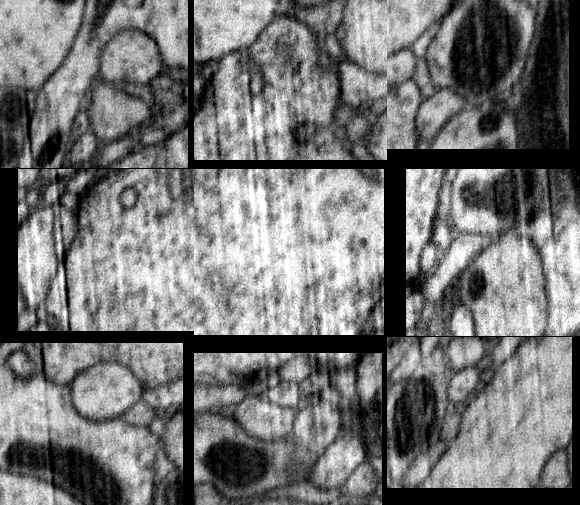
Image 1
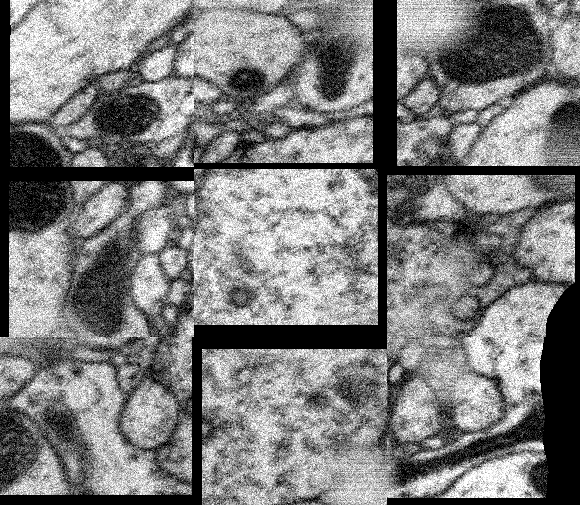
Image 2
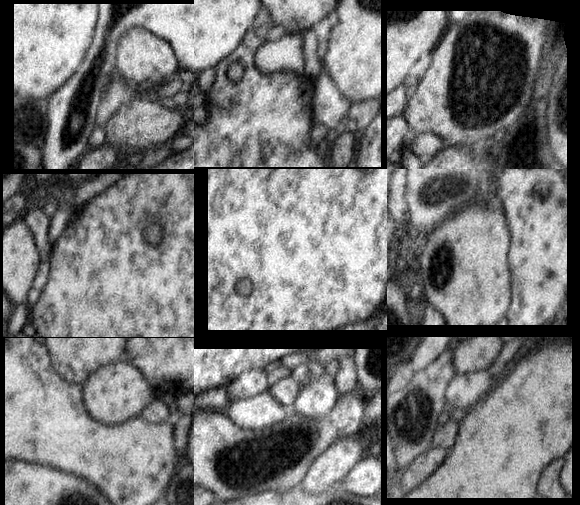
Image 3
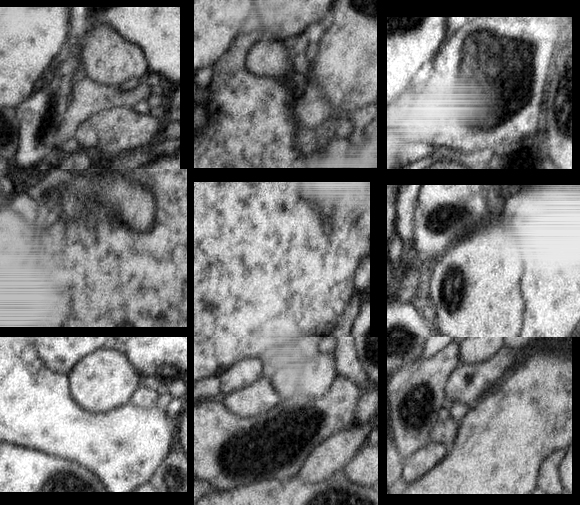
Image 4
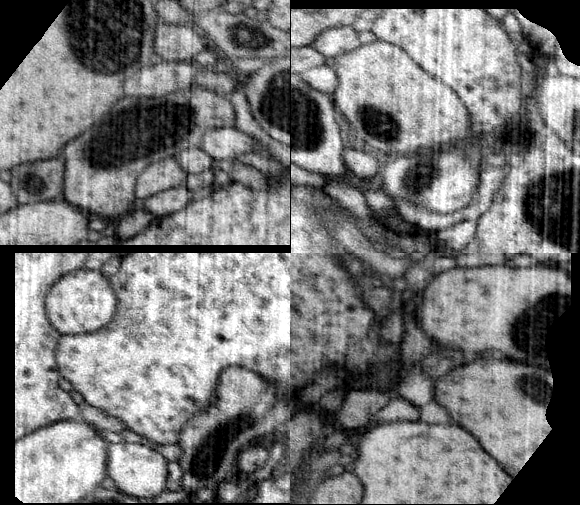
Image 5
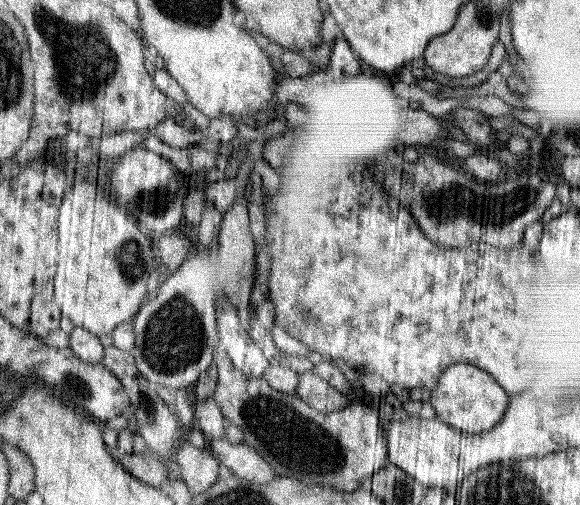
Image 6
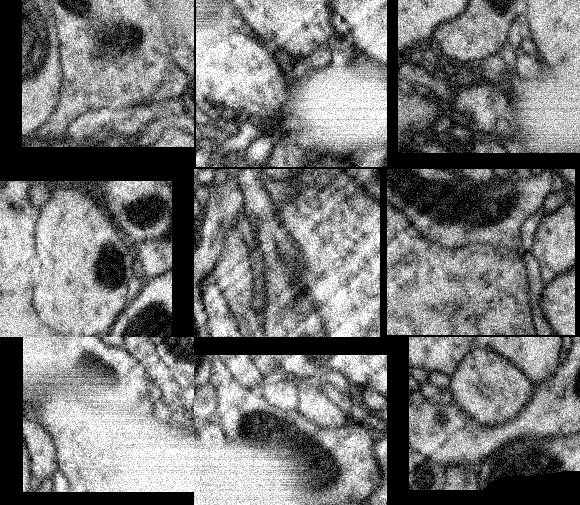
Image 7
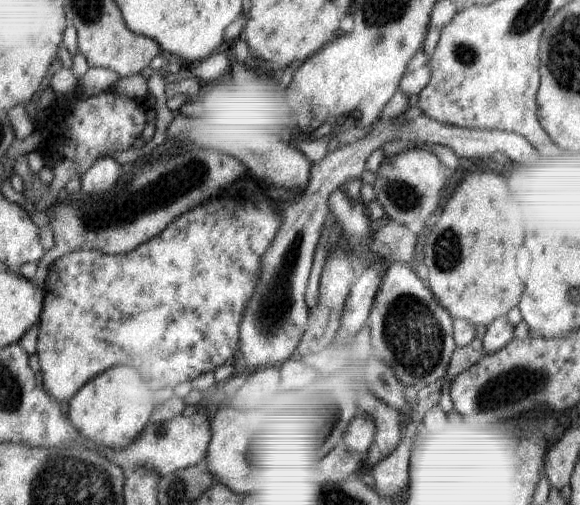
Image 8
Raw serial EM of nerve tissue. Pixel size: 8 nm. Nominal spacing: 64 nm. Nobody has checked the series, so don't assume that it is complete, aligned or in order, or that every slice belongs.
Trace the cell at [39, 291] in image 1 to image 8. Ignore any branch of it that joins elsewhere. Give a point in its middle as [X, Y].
[14, 240]

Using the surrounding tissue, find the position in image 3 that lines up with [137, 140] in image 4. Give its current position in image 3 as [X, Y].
[164, 136]

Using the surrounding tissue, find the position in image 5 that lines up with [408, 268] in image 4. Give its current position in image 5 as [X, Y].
[364, 167]

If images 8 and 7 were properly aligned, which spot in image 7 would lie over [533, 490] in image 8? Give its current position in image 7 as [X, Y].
[68, 477]

